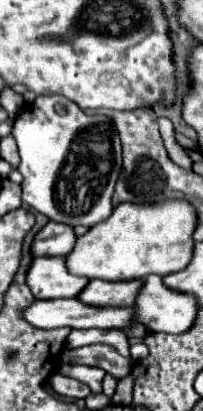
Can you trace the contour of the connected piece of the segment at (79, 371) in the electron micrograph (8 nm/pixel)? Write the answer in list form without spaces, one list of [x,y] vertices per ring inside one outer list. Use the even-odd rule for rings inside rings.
[[[63,365],[63,375],[87,384],[93,394],[102,393],[102,380],[106,372],[99,367],[85,365]]]

